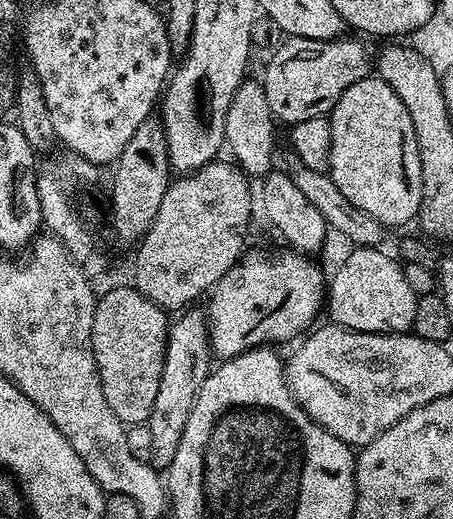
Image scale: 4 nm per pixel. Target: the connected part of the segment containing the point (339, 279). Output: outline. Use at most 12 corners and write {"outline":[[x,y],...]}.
{"outline":[[375,246],[350,249],[326,286],[337,326],[407,334],[417,294]]}

